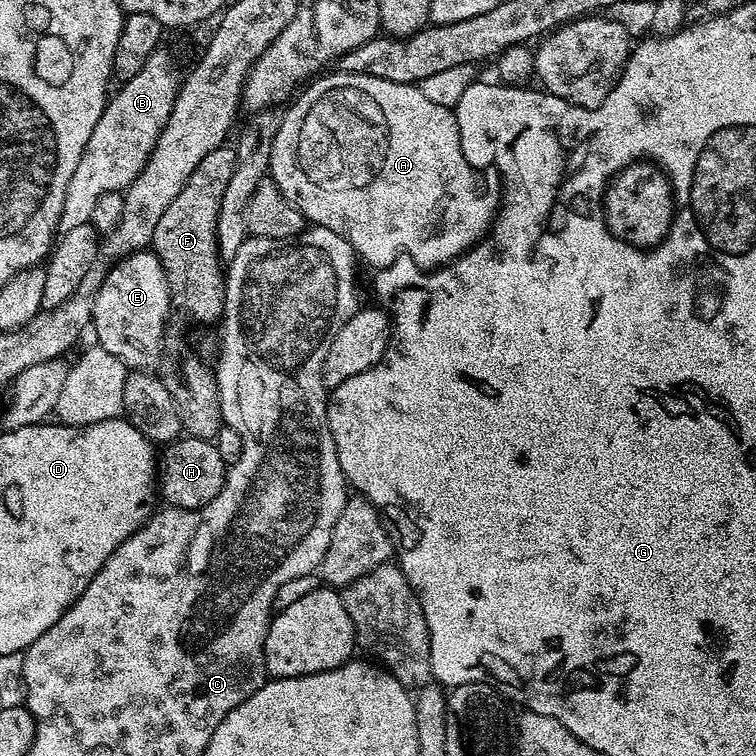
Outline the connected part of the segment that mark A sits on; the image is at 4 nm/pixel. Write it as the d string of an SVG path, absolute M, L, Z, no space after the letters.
M353 70L331 72L317 75L303 89L305 92L301 91L287 105L288 113L285 111L276 125L270 150L268 176L276 183L278 190L282 190L284 197L302 213L305 221L311 222L319 229L334 230L334 234L346 238L346 242L350 242L350 246L356 251L357 257L363 263L365 260L372 270L390 266L396 261L398 254L410 257L417 266L425 270L439 268L442 264L457 260L463 252L467 252L484 239L488 235L488 229L492 227L492 221L496 219L498 196L476 177L475 170L468 165L469 157L460 149L460 131L455 111L446 106L438 106L438 102L430 102L430 98L426 98L426 94L422 94L422 90L416 84L399 84L385 78L363 76Z

